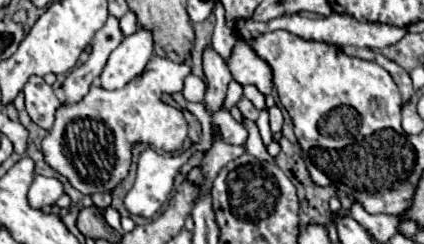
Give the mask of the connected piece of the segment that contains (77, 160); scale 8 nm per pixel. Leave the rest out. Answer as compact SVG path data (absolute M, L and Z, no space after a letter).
M153 56L143 74L123 90L101 90L95 82L81 102L59 106L55 124L41 142L45 164L65 176L77 192L93 196L97 192L113 192L123 182L131 168L131 148L135 144L155 144L159 150L177 152L187 138L187 122L179 110L161 102L161 94L183 90L183 80L189 72L189 62L175 64Z

